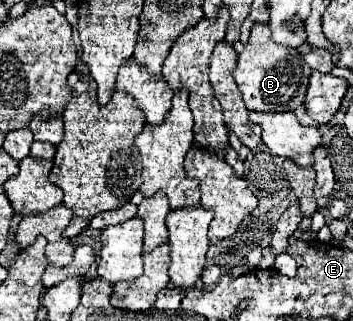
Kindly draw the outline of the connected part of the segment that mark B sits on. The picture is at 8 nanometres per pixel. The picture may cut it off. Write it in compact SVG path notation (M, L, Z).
M255 23L251 27L249 41L237 55L237 67L233 69L233 79L249 111L295 111L303 105L309 77L311 69L303 61L303 55L297 49L273 43L267 23Z

